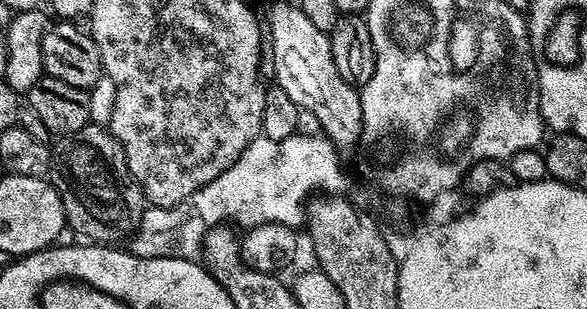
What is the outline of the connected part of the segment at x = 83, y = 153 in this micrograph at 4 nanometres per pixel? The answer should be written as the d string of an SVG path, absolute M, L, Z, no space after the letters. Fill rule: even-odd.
M87 123L71 135L63 135L52 147L52 182L60 193L60 201L64 205L64 213L69 230L83 235L83 240L93 241L98 245L114 245L134 234L140 225L140 217L148 206L140 185L132 177L128 169L128 161L124 157L124 149L105 126Z

